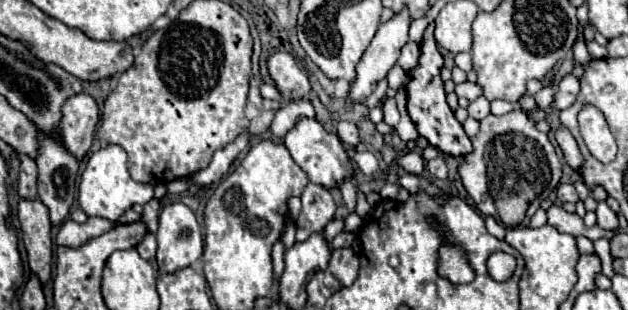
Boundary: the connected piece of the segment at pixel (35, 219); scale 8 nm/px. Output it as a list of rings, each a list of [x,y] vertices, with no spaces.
[[[35,198],[19,200],[19,222],[23,230],[23,244],[27,248],[29,268],[39,276],[41,282],[47,282],[51,276],[51,222],[47,206]]]

